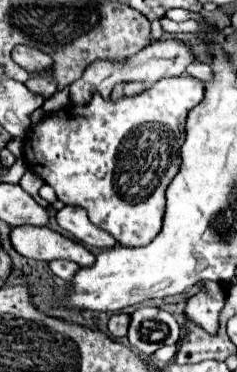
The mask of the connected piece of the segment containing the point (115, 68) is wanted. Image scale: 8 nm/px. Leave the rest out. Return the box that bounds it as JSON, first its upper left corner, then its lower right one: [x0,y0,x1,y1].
[68,39,196,105]

